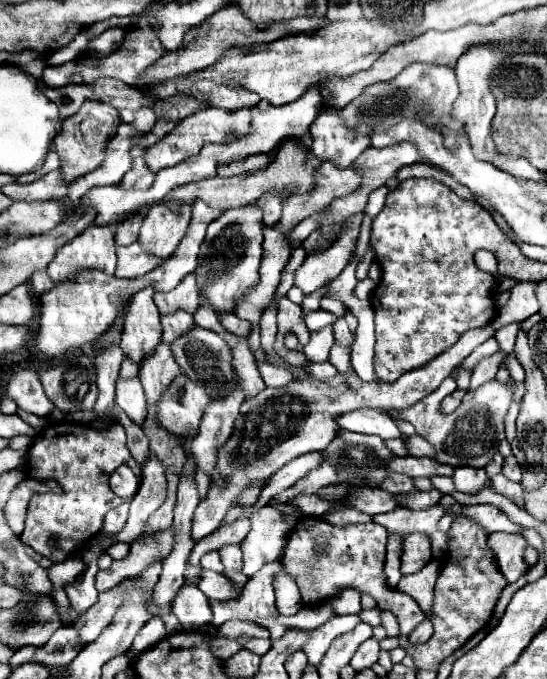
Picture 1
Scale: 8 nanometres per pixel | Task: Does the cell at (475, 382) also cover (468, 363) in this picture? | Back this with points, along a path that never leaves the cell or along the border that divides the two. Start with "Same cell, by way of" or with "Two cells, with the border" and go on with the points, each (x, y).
Two cells, with the border (472, 371), (484, 357), (490, 357), (490, 355), (494, 355), (494, 353), (497, 353), (500, 350)

